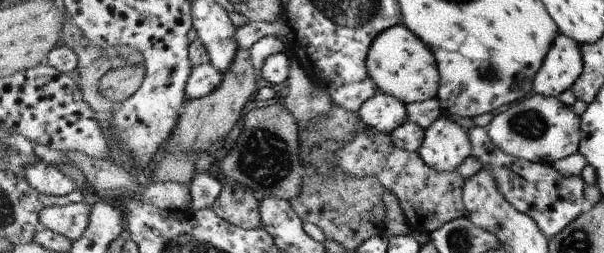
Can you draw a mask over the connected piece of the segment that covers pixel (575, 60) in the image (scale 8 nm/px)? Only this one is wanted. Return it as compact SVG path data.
M559 33L533 79L533 91L558 98L574 86L584 69L581 45L570 36Z

